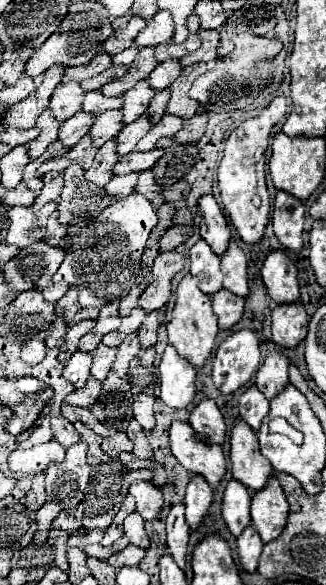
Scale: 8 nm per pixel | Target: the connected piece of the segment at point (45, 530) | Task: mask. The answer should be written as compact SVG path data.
M50 501L45 503L36 512L38 531L32 539L33 544L39 545L47 541L49 531L52 528L53 520L55 520L60 511L61 508L59 504Z

